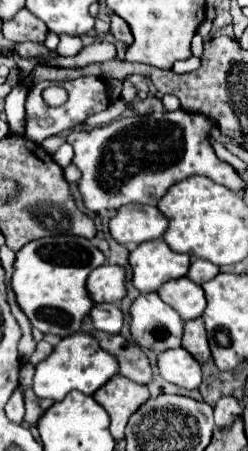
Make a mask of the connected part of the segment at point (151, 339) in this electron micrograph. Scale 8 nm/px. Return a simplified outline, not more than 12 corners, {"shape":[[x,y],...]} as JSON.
{"shape":[[157,292],[131,306],[141,348],[181,346],[183,320]]}

